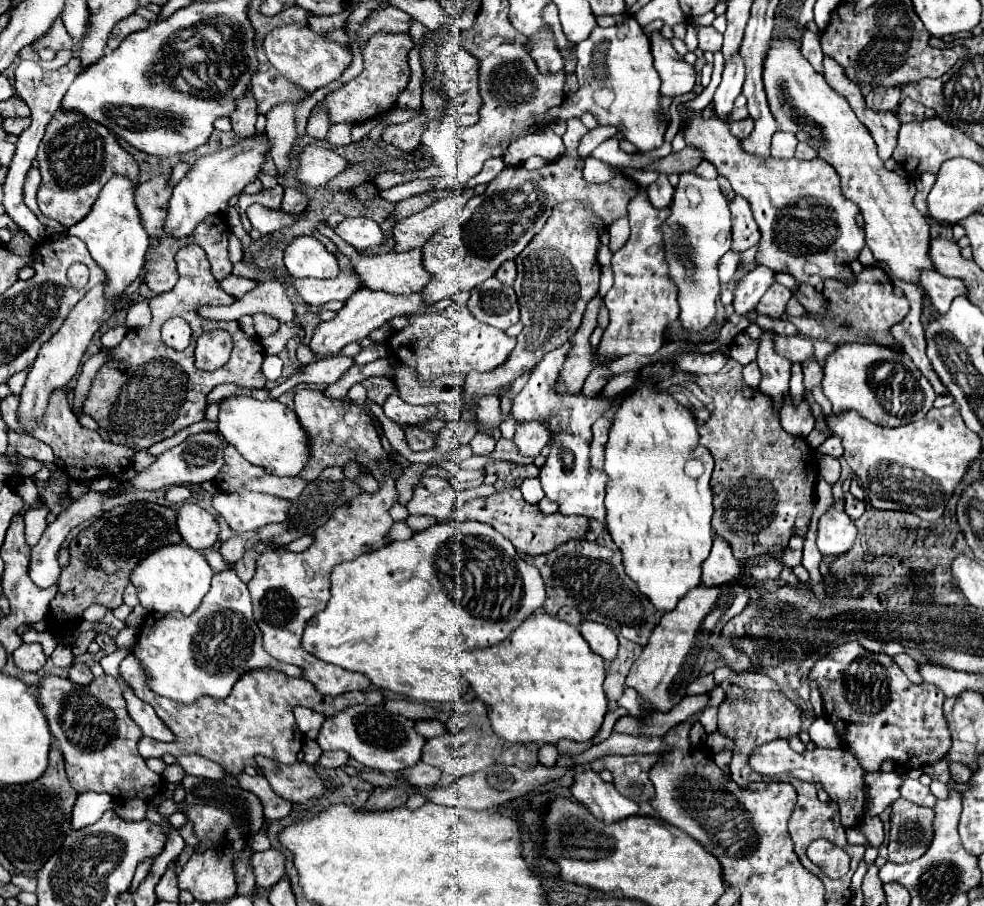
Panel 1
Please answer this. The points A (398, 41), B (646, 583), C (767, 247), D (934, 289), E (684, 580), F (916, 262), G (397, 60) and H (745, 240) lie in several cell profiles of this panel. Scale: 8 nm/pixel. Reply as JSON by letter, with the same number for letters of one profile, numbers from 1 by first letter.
{"A":1,"B":2,"C":3,"D":4,"E":2,"F":5,"G":1,"H":6}

